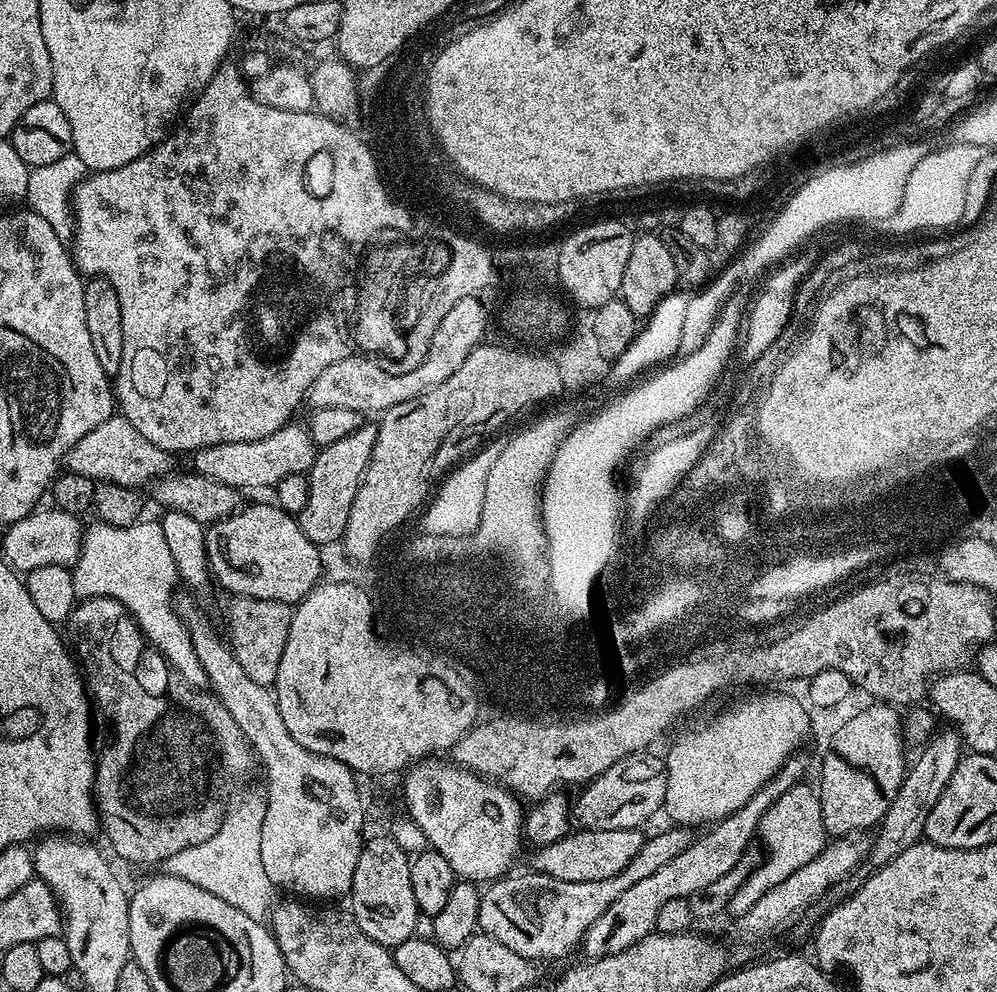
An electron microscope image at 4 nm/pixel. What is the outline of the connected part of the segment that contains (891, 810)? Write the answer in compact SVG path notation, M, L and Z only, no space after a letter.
M956 730L938 732L928 740L933 739L925 746L924 753L913 764L911 761L897 796L890 802L885 816L875 829L876 841L872 846L870 844L871 867L877 868L889 864L891 860L898 858L898 854L902 854L902 850L910 850L910 846L921 843L926 818L930 818L930 810L934 810L934 802L938 802L943 792L949 791L952 775L962 755L962 737Z

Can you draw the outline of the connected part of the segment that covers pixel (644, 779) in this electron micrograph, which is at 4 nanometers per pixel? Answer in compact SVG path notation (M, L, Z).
M643 751L634 752L614 762L596 779L588 781L584 792L574 800L574 820L581 829L622 830L623 828L640 828L657 811L664 807L666 782L668 774L663 759L646 756Z

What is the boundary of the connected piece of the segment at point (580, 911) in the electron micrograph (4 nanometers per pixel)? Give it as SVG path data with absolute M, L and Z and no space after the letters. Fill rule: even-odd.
M672 826L669 829L669 832L658 833L653 840L651 837L614 878L599 879L598 882L562 882L544 873L530 872L520 876L510 874L489 883L481 893L477 927L530 961L564 957L583 943L590 926L616 898L630 890L633 884L650 878L659 867L668 865L670 858L692 844L694 833L691 827Z

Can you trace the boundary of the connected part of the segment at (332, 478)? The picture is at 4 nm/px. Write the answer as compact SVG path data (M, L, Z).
M361 426L354 434L338 438L338 442L325 444L317 451L316 460L307 473L310 482L310 498L298 514L298 523L302 534L312 544L323 546L344 539L346 522L354 506L354 498L360 489L364 471L372 461L372 447L376 445L376 428Z

